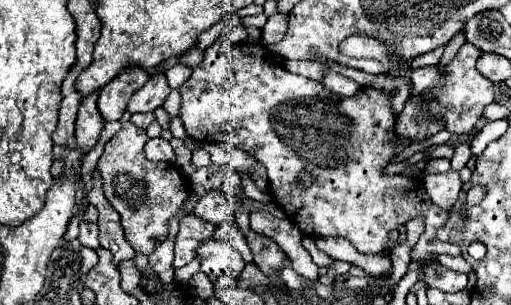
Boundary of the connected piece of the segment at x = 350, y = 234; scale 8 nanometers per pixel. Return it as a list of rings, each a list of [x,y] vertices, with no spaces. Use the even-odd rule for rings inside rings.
[[[219,34],[219,38],[205,50],[205,60],[193,68],[193,74],[179,88],[179,92],[179,118],[183,120],[187,136],[197,142],[227,142],[239,146],[247,154],[255,156],[257,162],[265,164],[271,196],[305,236],[341,236],[347,238],[361,254],[379,254],[389,242],[389,230],[399,228],[415,216],[425,216],[425,232],[413,248],[413,262],[421,262],[437,254],[461,256],[459,246],[437,240],[437,228],[445,224],[449,214],[439,206],[433,206],[423,182],[419,178],[385,174],[389,160],[403,150],[403,146],[395,146],[395,116],[391,110],[391,100],[389,96],[385,98],[385,92],[367,88],[349,98],[337,96],[323,88],[317,80],[289,74],[259,42],[241,42],[237,46],[231,44],[229,50],[229,40],[225,34]],[[299,170],[309,170],[315,176],[315,182],[309,188],[295,186]]]

